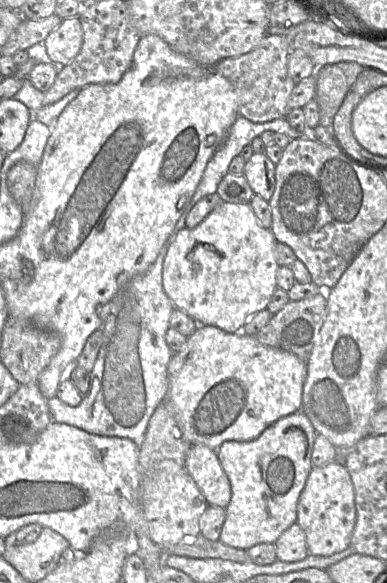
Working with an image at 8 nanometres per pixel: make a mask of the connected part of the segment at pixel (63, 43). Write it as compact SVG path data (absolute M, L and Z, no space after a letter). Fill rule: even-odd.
M79 17L66 18L46 37L40 50L50 62L64 67L78 55L82 42L83 29Z

